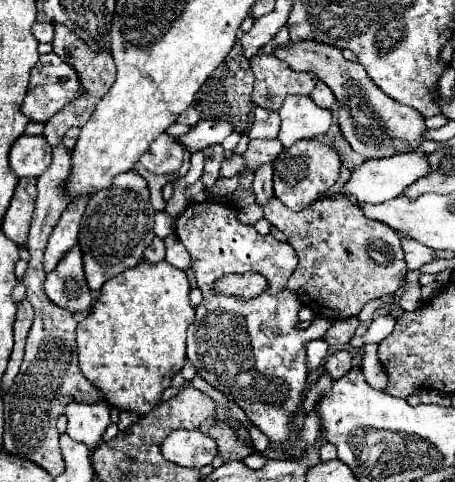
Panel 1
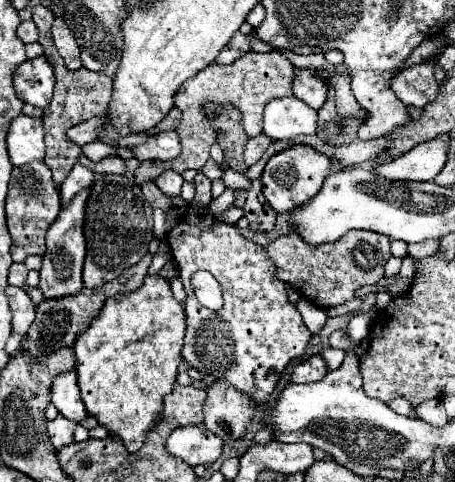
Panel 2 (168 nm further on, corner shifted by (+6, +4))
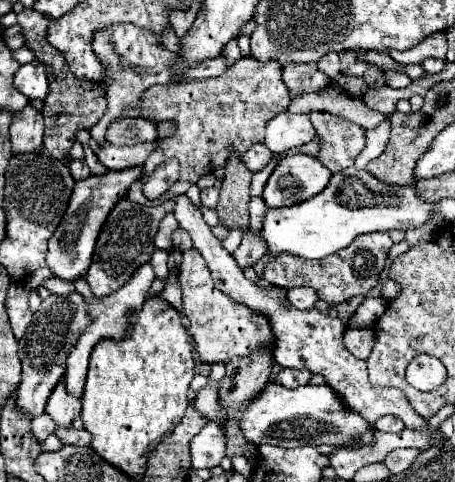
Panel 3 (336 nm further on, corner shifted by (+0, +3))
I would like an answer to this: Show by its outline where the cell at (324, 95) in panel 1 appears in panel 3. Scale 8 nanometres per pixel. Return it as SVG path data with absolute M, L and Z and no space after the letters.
M287 64L283 68L283 82L295 92L323 92L331 86L331 78L315 64Z

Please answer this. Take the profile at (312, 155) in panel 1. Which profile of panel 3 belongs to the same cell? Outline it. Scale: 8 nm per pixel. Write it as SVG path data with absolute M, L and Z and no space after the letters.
M293 154L283 158L269 176L263 200L267 208L283 208L301 204L317 196L329 184L331 172L309 154Z

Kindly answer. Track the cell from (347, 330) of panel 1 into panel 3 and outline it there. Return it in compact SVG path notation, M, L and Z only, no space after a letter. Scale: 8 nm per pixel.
M347 328L343 334L343 344L347 346L347 350L353 356L367 360L371 350L373 350L373 344L375 344L375 334L373 334L373 330L351 330L351 328Z

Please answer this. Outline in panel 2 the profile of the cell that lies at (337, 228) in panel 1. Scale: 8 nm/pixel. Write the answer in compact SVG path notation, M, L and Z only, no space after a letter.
M353 229L353 231L345 233L345 237L341 237L341 241L337 241L337 245L321 245L317 249L313 249L311 245L307 247L303 241L299 241L299 237L293 231L289 231L287 235L279 237L277 241L273 241L267 247L267 257L275 263L277 279L281 279L287 285L291 285L293 289L297 289L301 295L311 299L315 305L327 309L327 307L335 307L335 305L341 305L341 303L353 299L355 291L363 285L377 285L385 277L383 265L391 257L391 251L389 251L389 237L381 237L381 233L369 233L369 231L361 231L361 229Z

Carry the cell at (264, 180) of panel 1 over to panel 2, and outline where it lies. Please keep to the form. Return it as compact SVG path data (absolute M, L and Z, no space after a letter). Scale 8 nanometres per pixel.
M253 181L251 189L247 191L247 201L243 205L245 219L249 221L249 231L271 231L275 225L277 213L265 205L265 197L261 193L261 181Z

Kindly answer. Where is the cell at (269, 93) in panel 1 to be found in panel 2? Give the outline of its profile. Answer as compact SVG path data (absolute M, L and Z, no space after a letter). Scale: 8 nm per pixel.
M243 53L237 61L229 65L209 65L201 73L197 73L193 79L185 81L181 89L175 93L175 107L181 111L181 125L175 129L181 139L181 153L173 161L143 161L135 169L135 185L141 187L145 181L155 181L163 171L173 169L177 173L183 173L185 169L201 169L209 159L209 149L213 145L213 127L205 115L207 103L219 103L219 105L231 105L241 113L241 125L247 133L247 137L261 135L261 117L263 109L269 101L289 97L293 95L293 65L291 61L279 53Z

